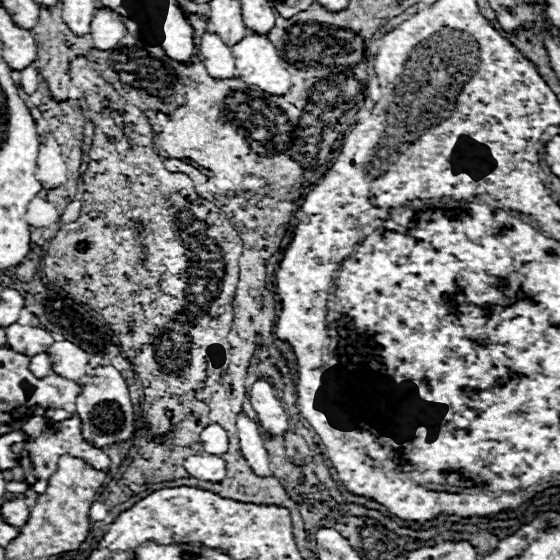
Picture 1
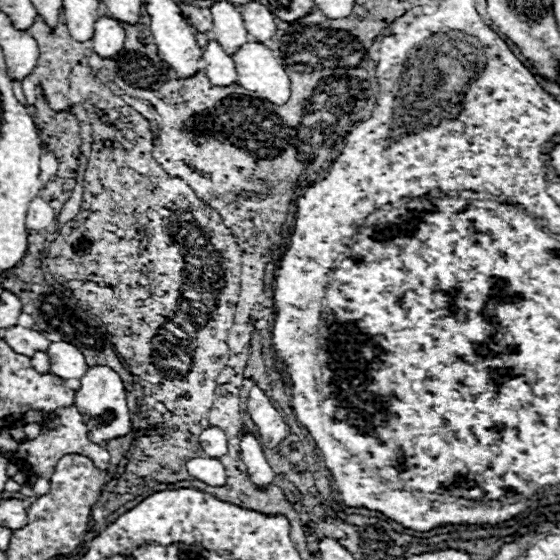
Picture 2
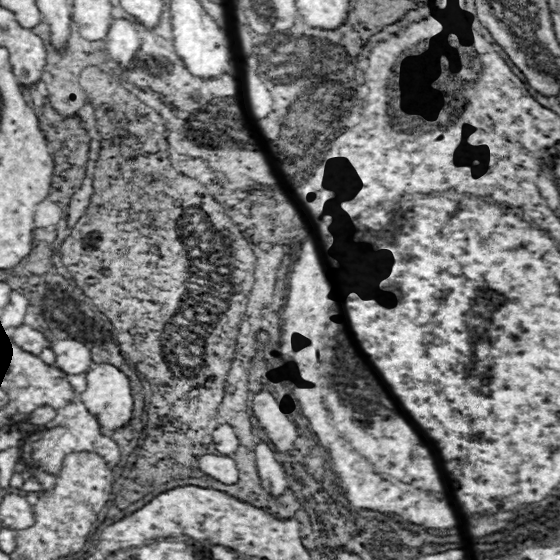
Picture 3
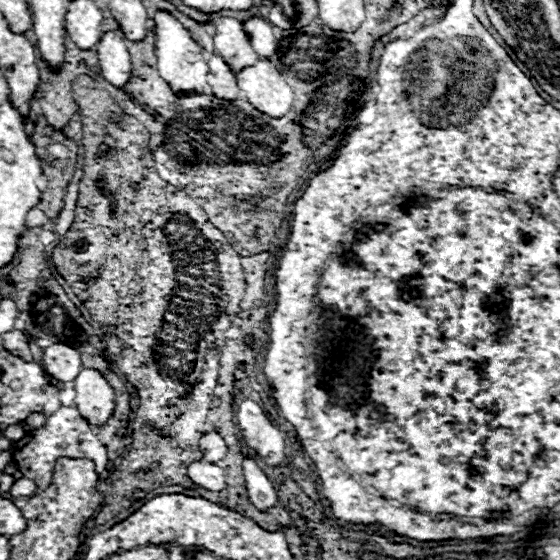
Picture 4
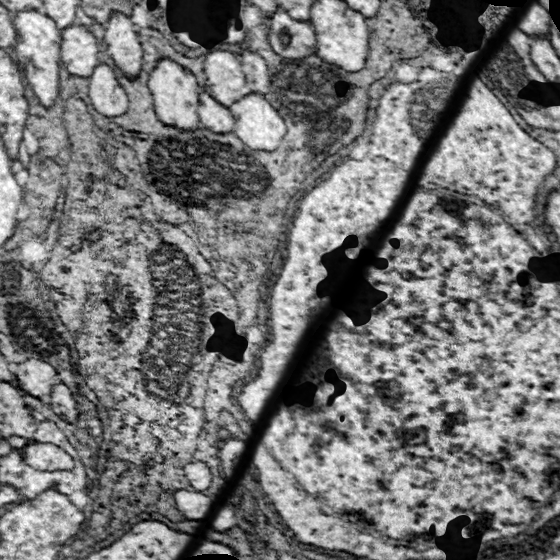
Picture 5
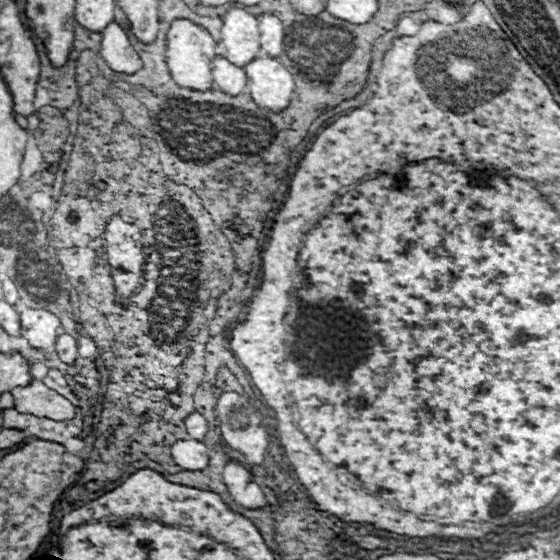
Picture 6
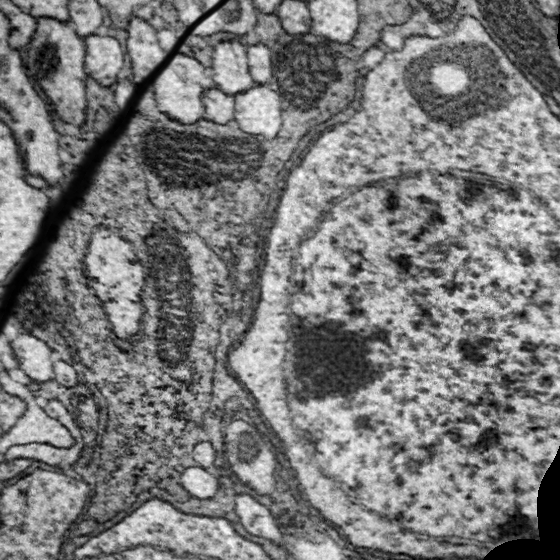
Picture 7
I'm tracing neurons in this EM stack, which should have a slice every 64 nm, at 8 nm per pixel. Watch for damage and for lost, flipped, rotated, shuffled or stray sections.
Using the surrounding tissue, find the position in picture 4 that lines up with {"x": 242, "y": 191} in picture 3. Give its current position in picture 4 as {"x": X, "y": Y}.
{"x": 226, "y": 197}

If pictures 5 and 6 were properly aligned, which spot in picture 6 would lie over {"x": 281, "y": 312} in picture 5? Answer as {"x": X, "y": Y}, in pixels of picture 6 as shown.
{"x": 276, "y": 256}

